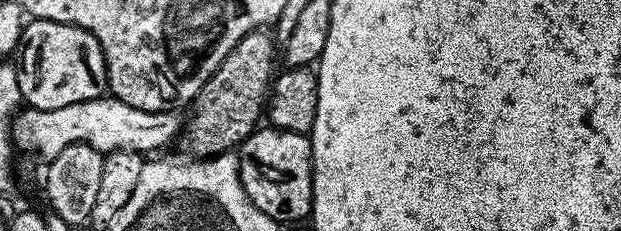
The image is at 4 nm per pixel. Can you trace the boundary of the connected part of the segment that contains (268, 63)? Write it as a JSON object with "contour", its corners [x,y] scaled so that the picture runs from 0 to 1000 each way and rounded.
{"contour":[[[430,134],[396,147],[370,234],[345,303],[345,320],[316,411],[309,506],[300,519],[287,593],[287,623],[309,684],[354,675],[359,658],[385,645],[393,602],[420,550],[428,485],[428,437],[441,342],[438,290],[448,277],[448,208]]]}

